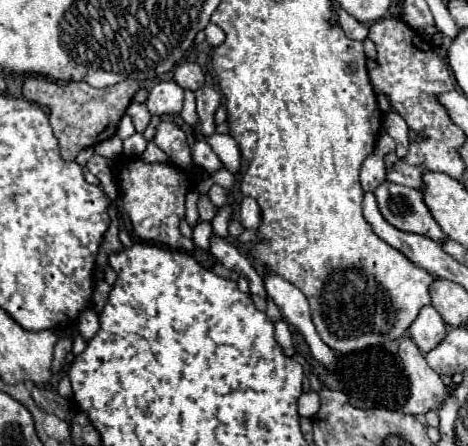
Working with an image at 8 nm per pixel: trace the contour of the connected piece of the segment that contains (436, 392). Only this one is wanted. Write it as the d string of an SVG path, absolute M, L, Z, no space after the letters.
M409 335L401 337L397 343L399 343L397 355L401 357L403 369L409 377L409 385L411 385L409 401L401 411L409 413L409 415L423 415L431 409L439 409L447 395L445 383L427 365L423 353L419 351L419 347L415 345L415 341Z

